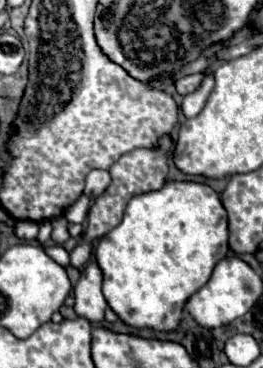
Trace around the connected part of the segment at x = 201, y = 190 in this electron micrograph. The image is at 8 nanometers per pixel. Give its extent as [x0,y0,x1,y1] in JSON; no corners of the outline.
[96,181,228,333]

